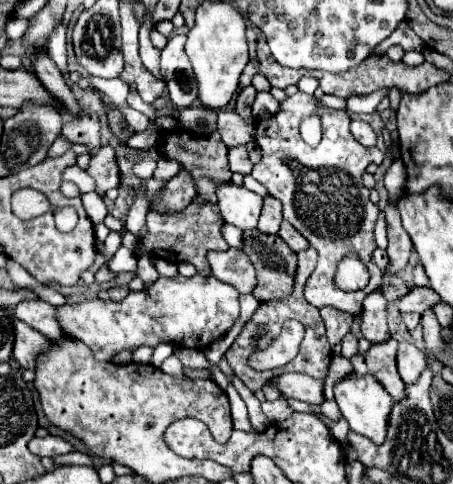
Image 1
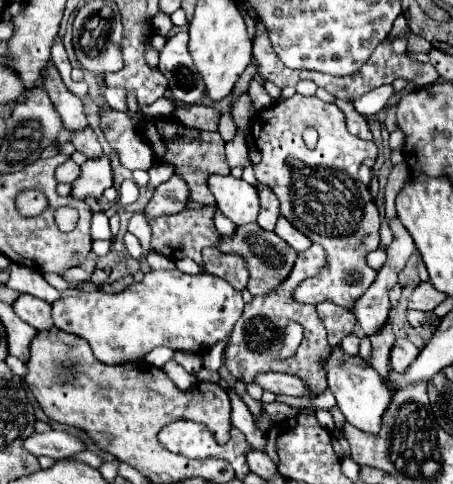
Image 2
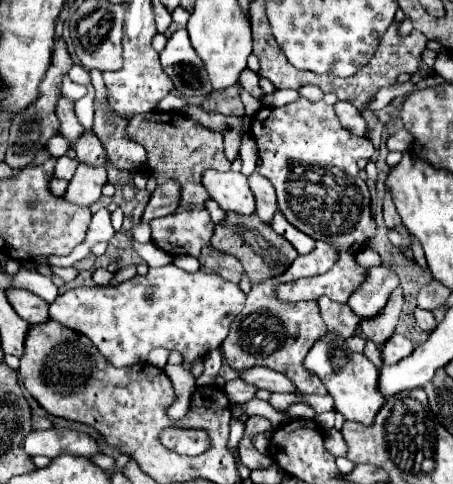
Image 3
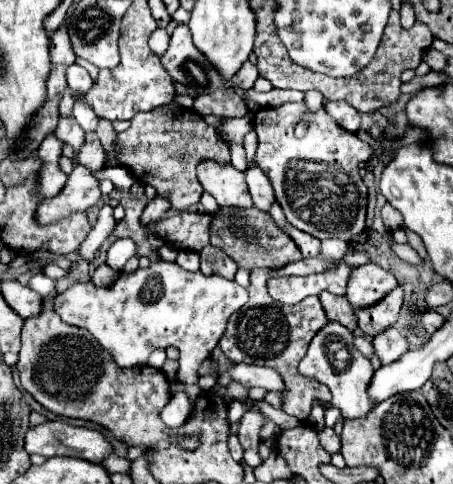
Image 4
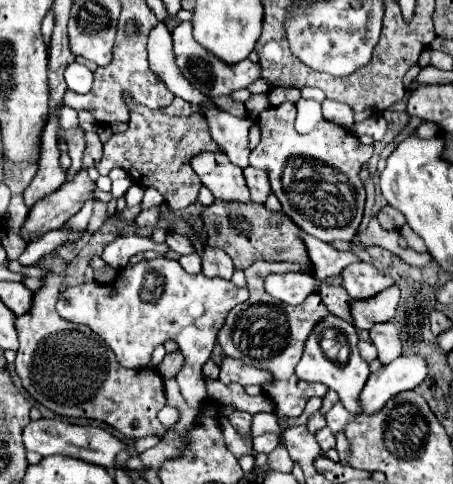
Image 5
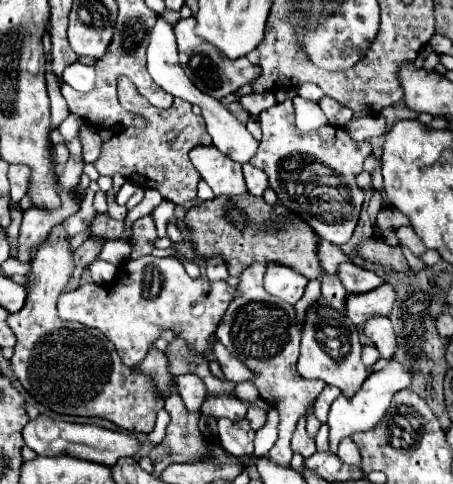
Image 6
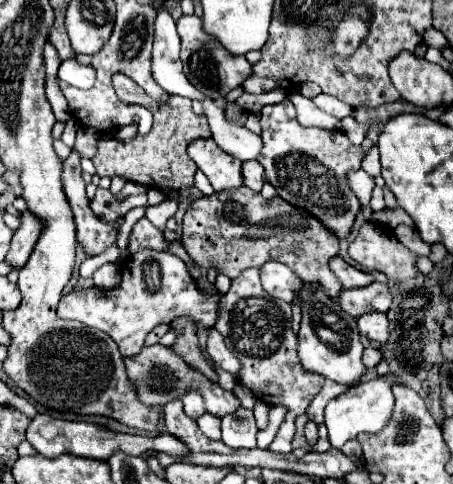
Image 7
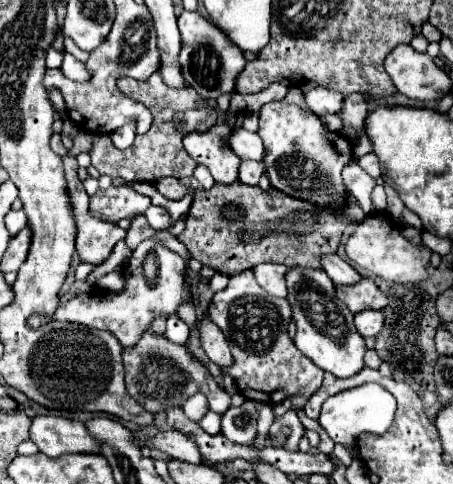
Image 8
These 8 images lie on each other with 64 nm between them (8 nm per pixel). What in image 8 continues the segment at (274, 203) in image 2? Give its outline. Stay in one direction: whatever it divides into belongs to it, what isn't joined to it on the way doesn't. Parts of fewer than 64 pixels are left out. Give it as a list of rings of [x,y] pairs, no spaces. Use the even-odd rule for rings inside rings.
[[[242,160],[240,162],[240,172],[238,178],[244,184],[258,184],[258,178],[264,172],[264,164],[262,162],[254,162],[254,160]]]

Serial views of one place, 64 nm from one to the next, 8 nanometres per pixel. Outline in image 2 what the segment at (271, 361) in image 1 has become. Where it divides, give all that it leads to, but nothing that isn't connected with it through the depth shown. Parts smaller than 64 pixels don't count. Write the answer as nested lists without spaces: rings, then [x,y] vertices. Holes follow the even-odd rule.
[[[288,324],[286,328],[286,336],[284,336],[284,348],[282,348],[282,356],[292,356],[292,352],[298,348],[302,340],[302,328],[300,324]]]

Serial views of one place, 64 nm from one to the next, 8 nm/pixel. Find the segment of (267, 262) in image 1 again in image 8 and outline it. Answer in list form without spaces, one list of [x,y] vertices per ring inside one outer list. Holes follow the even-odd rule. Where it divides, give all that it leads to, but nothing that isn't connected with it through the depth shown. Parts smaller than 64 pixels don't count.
[[[240,180],[234,184],[214,184],[210,190],[194,192],[186,230],[178,240],[186,244],[194,260],[226,276],[250,270],[260,262],[320,268],[320,256],[336,252],[346,224],[364,220],[358,200],[350,192],[346,194],[344,206],[334,210],[292,198],[276,188],[266,192]]]

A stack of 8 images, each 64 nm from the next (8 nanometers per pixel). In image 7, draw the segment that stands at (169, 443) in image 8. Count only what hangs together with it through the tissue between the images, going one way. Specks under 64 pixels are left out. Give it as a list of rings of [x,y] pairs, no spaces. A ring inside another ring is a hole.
[[[38,414],[26,430],[26,440],[46,458],[56,458],[60,454],[74,454],[74,456],[94,458],[94,460],[108,460],[108,456],[112,454],[112,448],[124,448],[124,452],[132,452],[132,456],[142,456],[148,450],[166,452],[168,456],[176,456],[176,458],[190,456],[190,452],[188,452],[186,444],[182,444],[182,440],[178,440],[176,436],[172,436],[168,432],[160,434],[160,436],[148,438],[148,436],[138,436],[138,434],[118,434],[118,432],[108,432],[108,430],[98,428],[88,422],[70,422],[70,420],[52,418],[48,414]],[[160,436],[162,436],[162,442],[156,440]]]

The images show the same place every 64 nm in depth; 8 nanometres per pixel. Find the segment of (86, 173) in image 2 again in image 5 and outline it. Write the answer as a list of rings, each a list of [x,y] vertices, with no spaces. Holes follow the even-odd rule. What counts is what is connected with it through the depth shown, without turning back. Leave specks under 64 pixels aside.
[[[82,170],[74,176],[74,180],[64,182],[56,192],[38,200],[30,208],[28,218],[20,228],[24,240],[32,240],[34,236],[44,236],[50,230],[60,228],[70,216],[74,216],[82,208],[88,198],[94,198],[94,188],[96,184],[88,178],[86,170]]]

